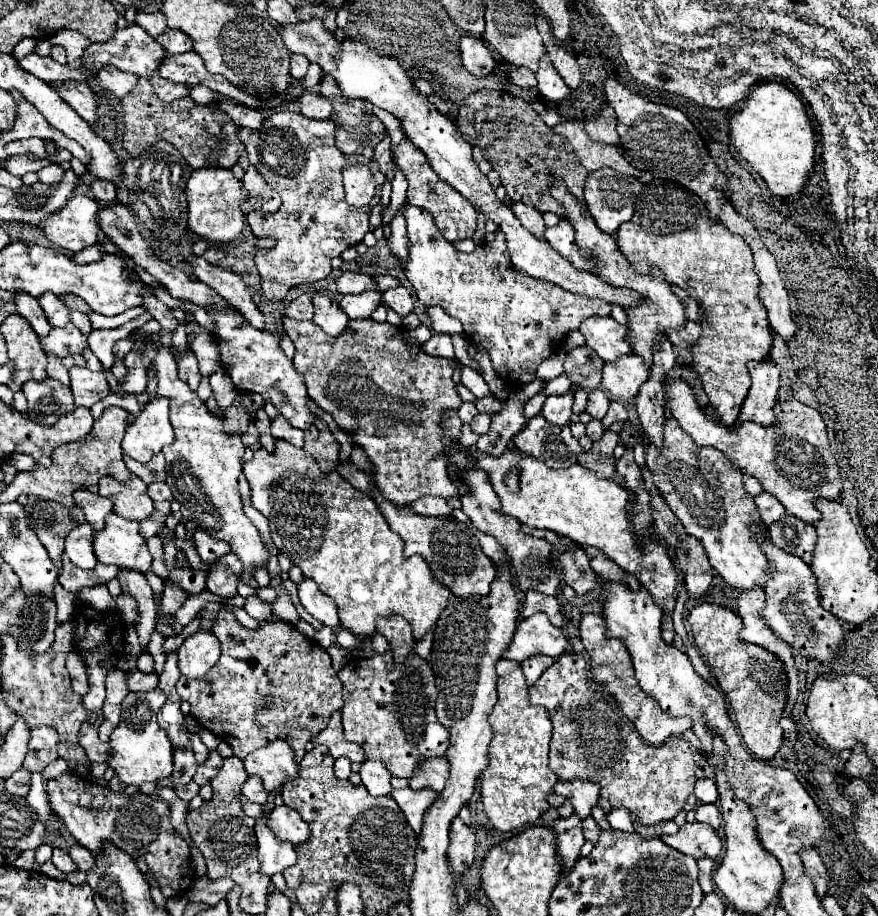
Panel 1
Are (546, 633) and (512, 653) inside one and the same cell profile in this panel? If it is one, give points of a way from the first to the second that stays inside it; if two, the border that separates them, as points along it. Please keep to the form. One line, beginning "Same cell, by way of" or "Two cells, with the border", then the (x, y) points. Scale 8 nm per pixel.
Same cell, by way of (529, 641)

